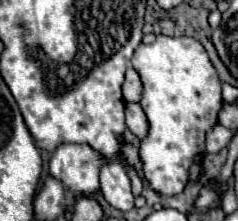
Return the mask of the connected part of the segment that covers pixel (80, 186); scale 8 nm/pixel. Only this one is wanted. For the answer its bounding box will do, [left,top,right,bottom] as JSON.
[50,143,124,195]

